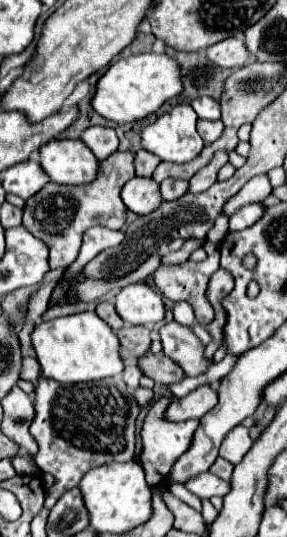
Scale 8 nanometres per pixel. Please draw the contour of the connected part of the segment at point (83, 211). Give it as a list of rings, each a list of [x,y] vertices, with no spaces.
[[[116,151],[108,159],[100,161],[98,173],[94,181],[86,185],[58,185],[46,183],[36,195],[26,201],[24,207],[24,227],[32,231],[38,239],[50,245],[50,267],[68,267],[76,261],[82,235],[86,229],[94,225],[106,225],[108,229],[122,229],[126,223],[126,207],[120,199],[122,185],[134,177],[134,153],[132,151]]]

